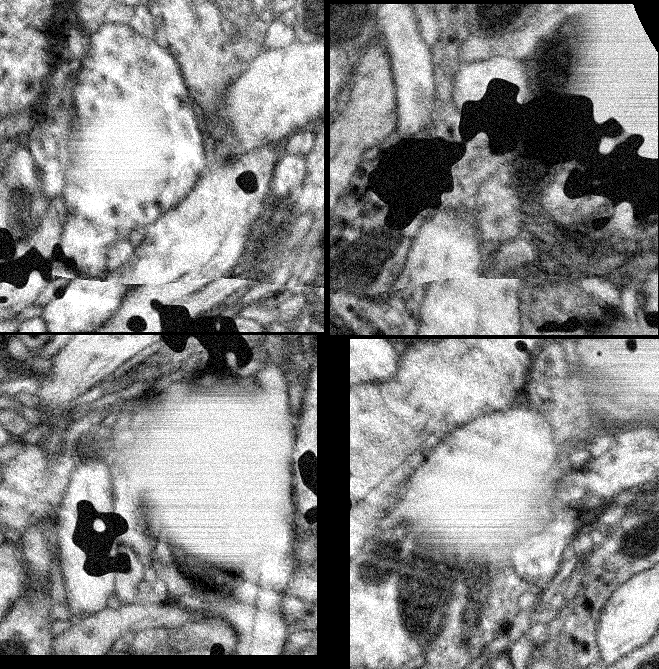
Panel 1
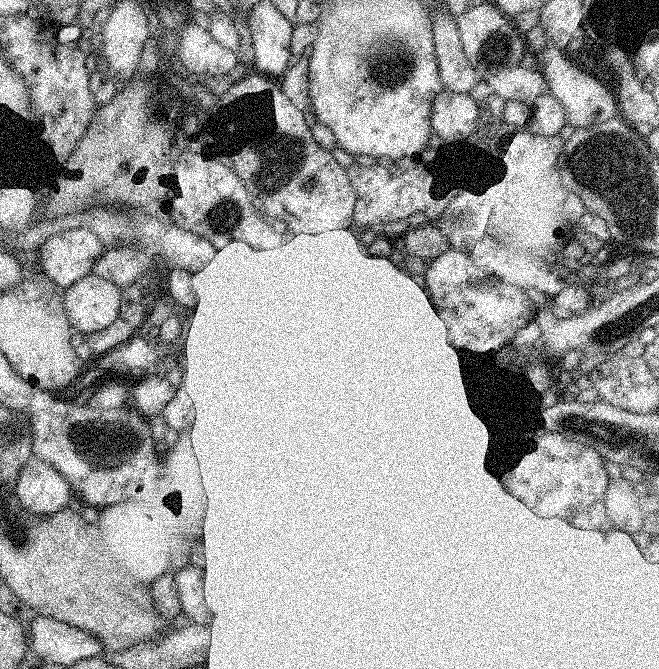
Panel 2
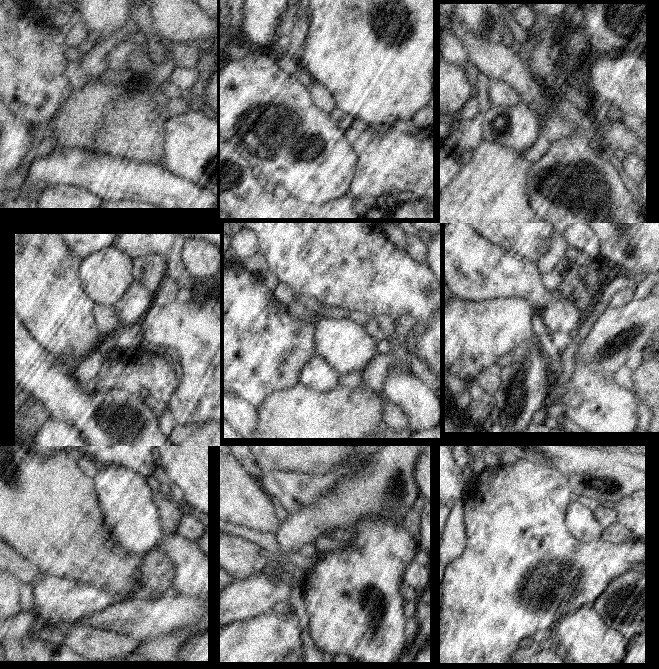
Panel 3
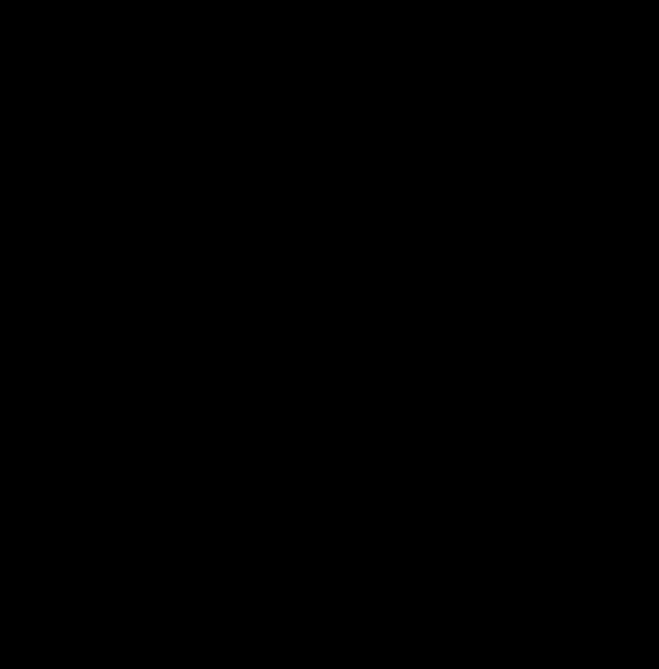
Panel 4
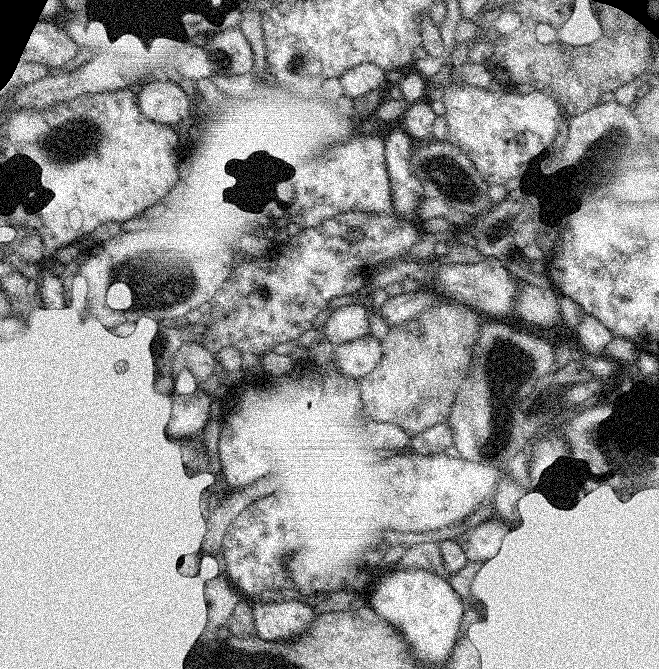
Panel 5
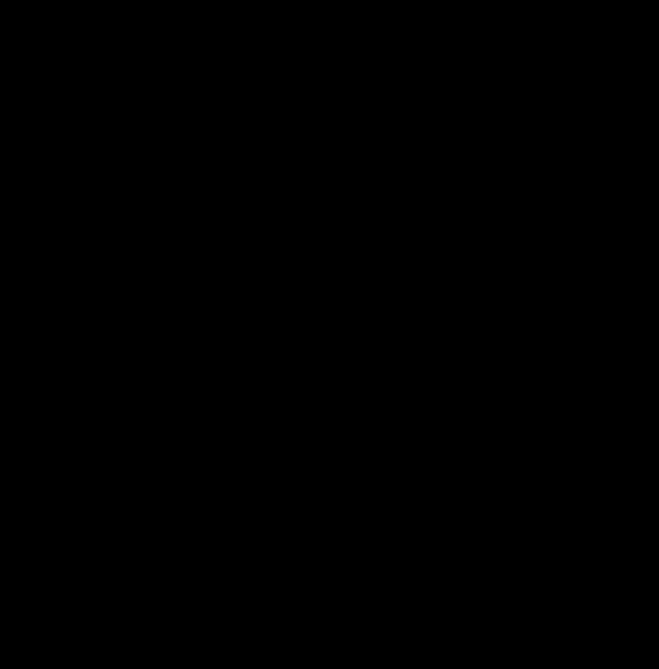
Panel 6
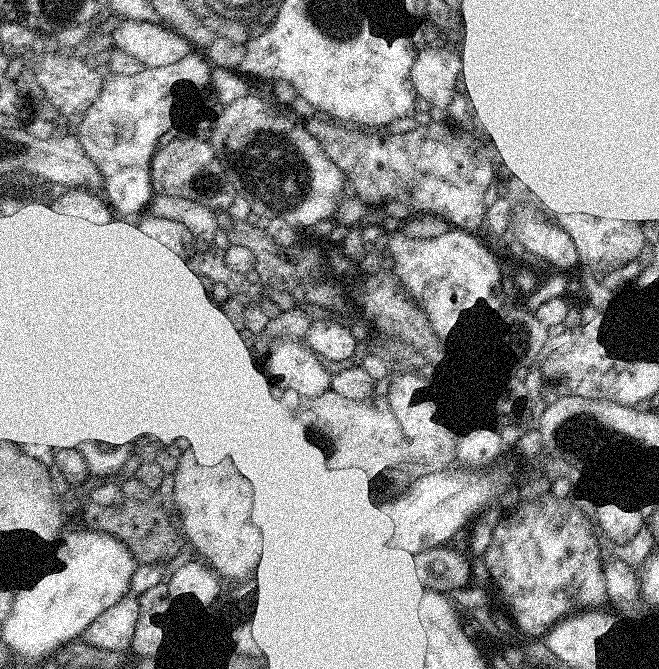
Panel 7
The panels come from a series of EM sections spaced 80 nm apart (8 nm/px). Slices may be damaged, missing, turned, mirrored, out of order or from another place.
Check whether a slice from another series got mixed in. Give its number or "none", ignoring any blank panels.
1

